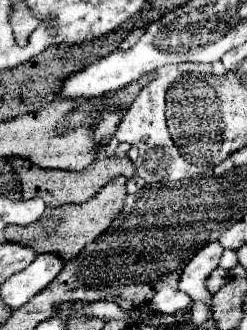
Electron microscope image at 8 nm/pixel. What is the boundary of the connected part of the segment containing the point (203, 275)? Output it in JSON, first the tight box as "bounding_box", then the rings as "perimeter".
{"bounding_box":[179,242,223,310],"perimeter":[[[211,242],[207,246],[203,246],[191,258],[191,262],[183,268],[183,274],[179,280],[179,290],[187,292],[193,300],[205,302],[209,306],[209,310],[213,310],[213,304],[211,304],[211,294],[205,288],[205,280],[219,266],[221,252],[223,252],[223,246],[219,242]]]}

